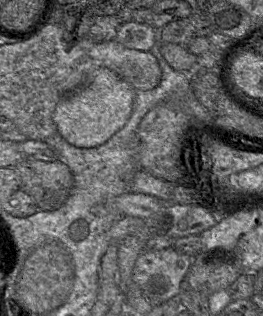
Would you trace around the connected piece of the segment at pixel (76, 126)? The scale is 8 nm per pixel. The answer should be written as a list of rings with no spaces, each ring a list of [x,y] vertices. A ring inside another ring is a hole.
[[[98,68],[74,92],[64,96],[56,105],[53,121],[58,134],[77,148],[94,148],[103,145],[129,120],[135,89],[108,68]]]

